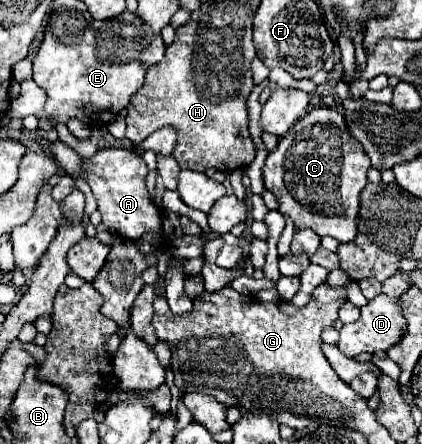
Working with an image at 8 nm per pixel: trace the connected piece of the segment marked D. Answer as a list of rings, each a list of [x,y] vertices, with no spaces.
[[[384,294],[376,296],[374,300],[370,300],[360,314],[360,320],[354,324],[344,324],[340,328],[340,340],[338,340],[338,348],[346,354],[346,356],[358,356],[362,352],[374,354],[374,352],[386,352],[392,344],[396,344],[400,340],[400,336],[406,332],[404,330],[404,316],[402,316],[402,306],[398,298],[388,298]]]

